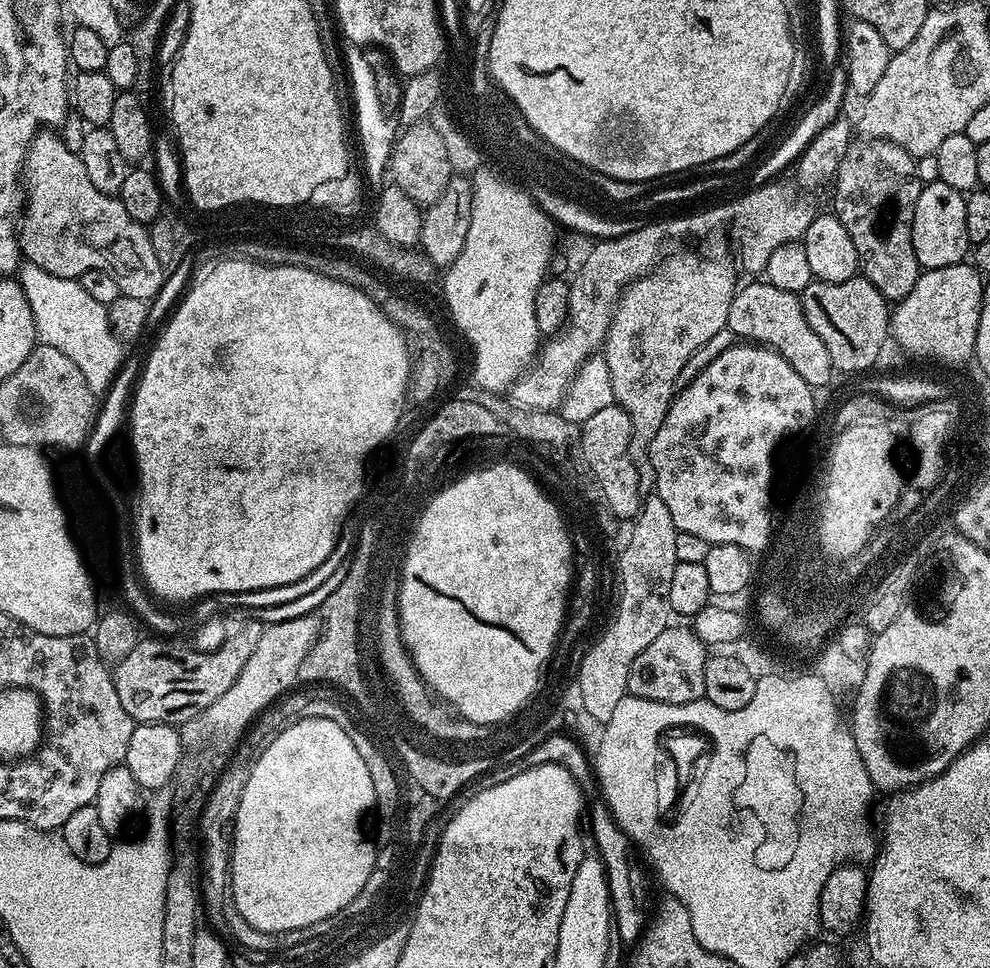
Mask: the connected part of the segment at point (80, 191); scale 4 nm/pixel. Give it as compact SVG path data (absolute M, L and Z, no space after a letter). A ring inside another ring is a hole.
M55 131L37 132L24 155L26 203L18 220L23 259L50 274L58 274L58 278L71 280L86 274L86 270L106 270L118 282L120 295L152 302L164 284L166 270L154 255L154 246L150 246L148 228L126 214L120 199L96 189L79 155L52 132Z

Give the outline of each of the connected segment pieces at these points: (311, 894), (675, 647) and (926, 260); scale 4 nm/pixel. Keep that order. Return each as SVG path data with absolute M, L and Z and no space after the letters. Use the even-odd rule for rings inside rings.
M311 717L309 720L300 720L281 733L276 734L274 742L266 746L252 766L252 773L246 782L246 790L242 790L242 800L236 811L236 818L232 830L232 866L230 869L230 900L236 906L238 913L246 918L250 926L260 929L279 930L310 926L316 920L328 919L331 916L339 917L344 907L352 903L360 893L366 880L370 878L373 868L370 866L370 854L367 845L360 841L359 811L362 804L370 798L372 778L370 770L362 754L351 741L351 731L338 722L326 718Z
M669 626L634 658L634 666L630 666L628 679L628 695L646 698L654 702L667 704L685 704L704 699L706 686L706 662L710 652L705 643L696 636L691 627L676 628Z
M940 179L921 187L918 202L914 202L912 218L912 245L921 269L945 268L965 259L966 214L965 193L946 186Z

